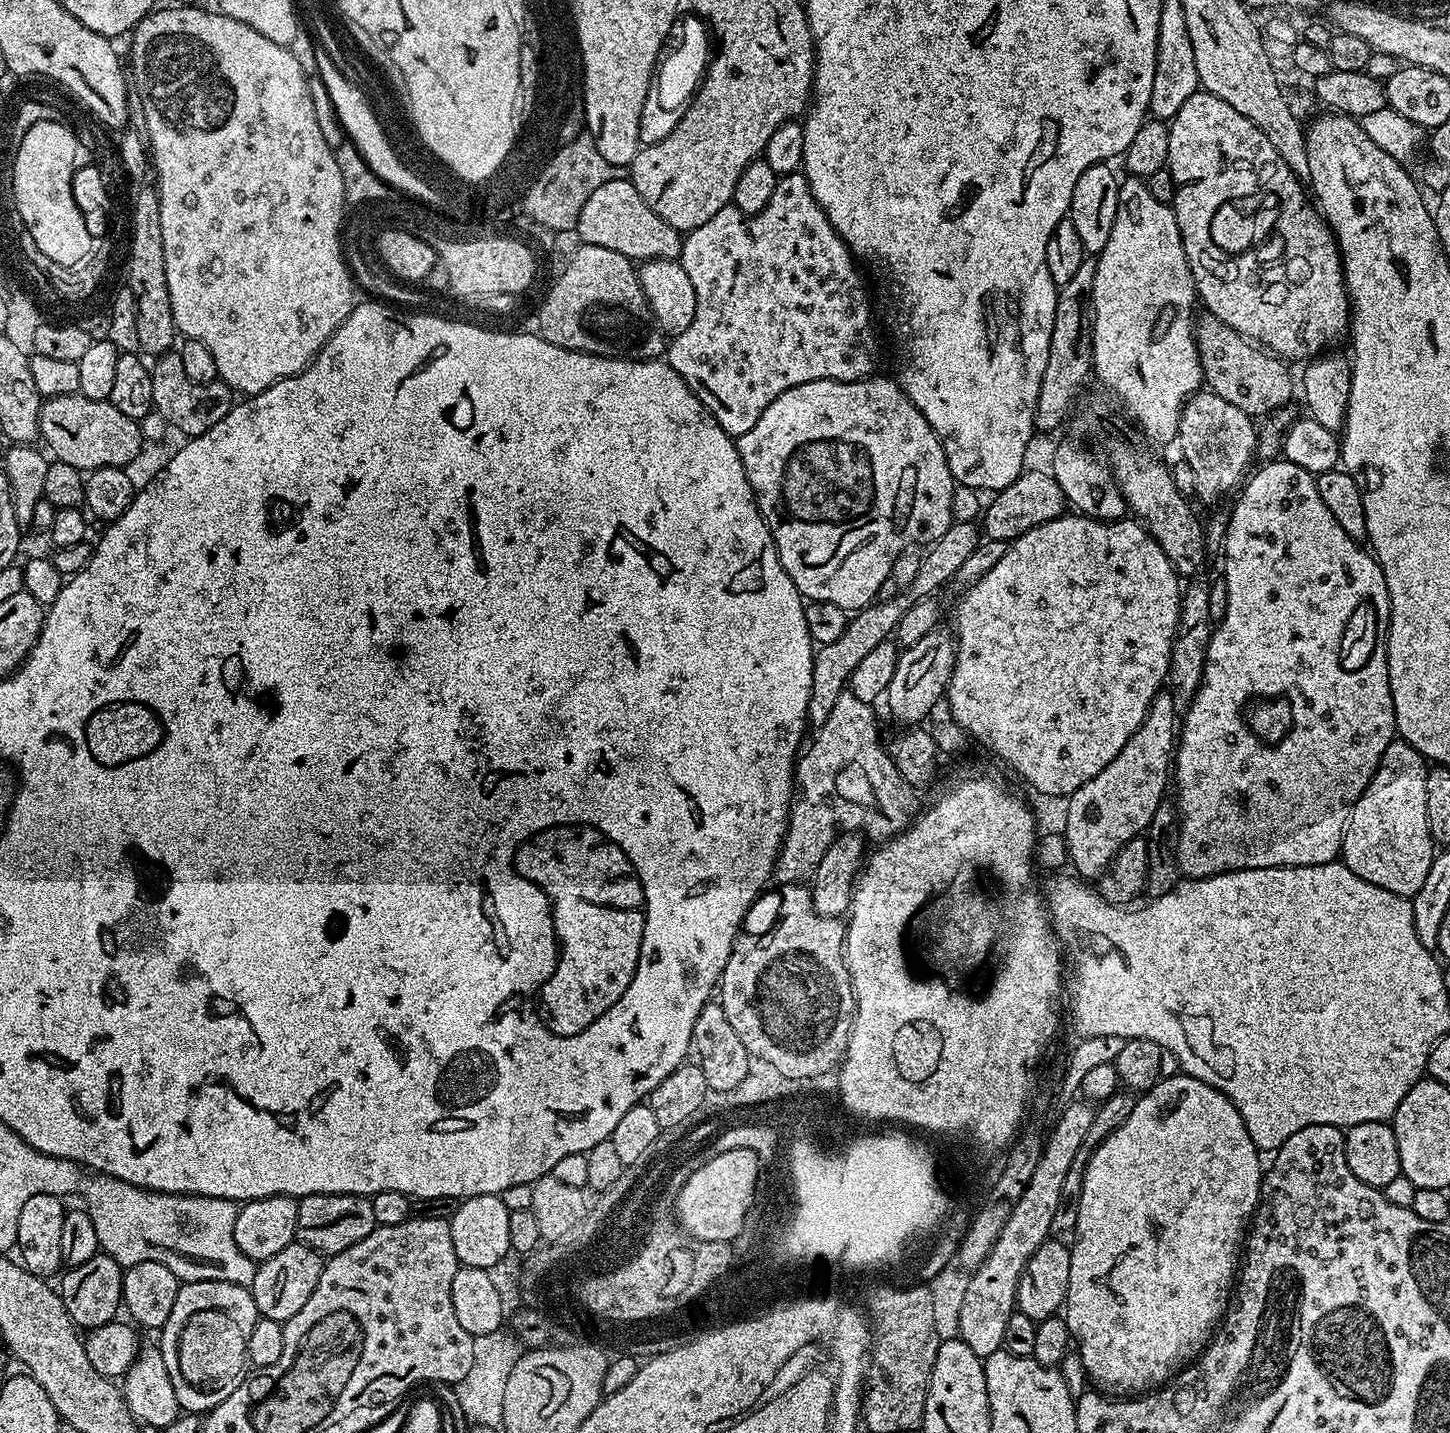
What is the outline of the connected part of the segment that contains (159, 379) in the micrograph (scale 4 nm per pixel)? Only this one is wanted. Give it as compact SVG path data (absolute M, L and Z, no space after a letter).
M169 350L164 355L157 355L151 365L154 398L152 407L165 419L167 426L185 431L187 437L203 436L214 422L222 422L234 403L234 393L223 380L217 378L209 384L195 384L186 378L186 369L182 367L179 351Z

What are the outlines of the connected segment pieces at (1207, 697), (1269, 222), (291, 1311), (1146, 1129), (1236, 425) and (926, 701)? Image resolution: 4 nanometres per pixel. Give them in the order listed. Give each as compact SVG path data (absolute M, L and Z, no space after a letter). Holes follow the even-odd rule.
M1283 458L1264 462L1260 469L1247 477L1246 483L1239 489L1235 497L1236 505L1231 505L1228 517L1228 533L1222 545L1224 571L1222 577L1226 582L1226 614L1213 627L1210 646L1206 650L1206 666L1202 674L1202 682L1192 705L1183 713L1182 723L1178 728L1178 743L1174 749L1174 807L1178 813L1178 835L1176 837L1176 861L1180 867L1181 877L1189 880L1201 880L1217 876L1223 872L1237 872L1247 868L1297 868L1298 866L1318 866L1331 864L1341 855L1344 846L1344 828L1352 813L1352 807L1362 798L1362 790L1374 778L1380 765L1382 754L1386 754L1386 746L1390 746L1397 735L1396 719L1394 718L1394 702L1390 694L1390 678L1388 677L1388 618L1392 615L1392 607L1388 605L1388 587L1382 574L1380 564L1361 541L1350 538L1318 494L1316 476L1302 470L1302 466L1294 466ZM1352 554L1352 560L1346 556ZM1334 568L1346 568L1346 584L1344 576L1332 576ZM1334 586L1338 586L1338 602L1332 602ZM1358 604L1360 618L1354 616ZM1374 628L1380 628L1380 636L1376 636ZM1258 680L1274 684L1280 692L1280 738L1246 738L1242 732L1242 716L1234 712L1234 704L1240 696L1242 688L1254 688Z
M1197 90L1194 94L1190 94L1190 98L1186 98L1186 103L1182 106L1182 110L1178 110L1178 114L1168 124L1168 133L1170 134L1170 150L1168 151L1168 163L1166 165L1168 173L1174 178L1176 183L1176 193L1172 199L1172 209L1176 211L1176 221L1178 222L1178 230L1182 234L1182 246L1186 250L1186 262L1190 266L1190 274L1194 278L1196 283L1196 294L1201 305L1204 304L1211 315L1217 316L1222 322L1226 322L1226 326L1230 326L1235 332L1240 332L1242 335L1247 336L1249 340L1255 342L1257 345L1263 346L1265 349L1271 350L1275 355L1283 358L1285 361L1293 362L1292 360L1300 360L1299 362L1307 361L1309 358L1315 358L1325 351L1340 335L1347 333L1350 328L1350 301L1348 299L1348 288L1344 284L1344 262L1340 258L1340 247L1336 244L1336 237L1332 235L1332 230L1328 226L1327 220L1318 211L1317 205L1310 199L1309 193L1302 185L1301 177L1295 176L1290 170L1290 166L1286 166L1286 162L1282 162L1282 154L1278 154L1278 150L1274 150L1274 146L1270 143L1270 138L1266 138L1266 134L1262 134L1262 130L1258 130L1258 126L1254 126L1254 122L1250 122L1250 118L1246 118L1242 114L1238 114L1238 110L1234 110L1234 106L1230 106L1230 102L1222 102L1222 98L1218 98L1214 94L1205 92L1203 90ZM1226 180L1232 180L1228 182L1228 188L1236 190L1238 194L1244 194L1246 198L1246 192L1250 194L1248 196L1248 208L1244 204L1244 208L1238 208L1242 212L1242 216L1250 210L1252 206L1252 220L1246 218L1250 224L1252 224L1252 252L1258 252L1262 250L1268 242L1270 242L1270 236L1274 232L1274 226L1276 226L1276 212L1280 210L1280 304L1262 304L1258 298L1252 298L1252 296L1244 296L1244 294L1236 294L1236 284L1230 284L1230 276L1224 272L1218 272L1218 274L1212 274L1210 272L1210 264L1214 264L1214 260L1218 256L1214 256L1214 250L1220 254L1220 264L1230 260L1218 246L1218 242L1214 240L1214 234L1210 234L1210 214L1214 212L1220 212L1226 204Z
M299 1242L286 1246L286 1250L278 1250L274 1258L259 1261L250 1289L257 1313L266 1320L283 1322L294 1318L294 1314L306 1306L310 1294L314 1294L314 1286L318 1286L318 1278L322 1278L325 1263L325 1257Z
M1165 1075L1157 1080L1149 1092L1137 1099L1140 1101L1129 1110L1124 1124L1118 1125L1097 1146L1092 1156L1092 1165L1085 1170L1084 1181L1080 1184L1080 1205L1076 1208L1076 1244L1071 1245L1070 1286L1062 1315L1085 1364L1087 1375L1108 1388L1117 1388L1120 1394L1147 1394L1159 1389L1181 1370L1189 1367L1190 1362L1195 1361L1208 1347L1218 1325L1229 1311L1234 1273L1242 1260L1246 1229L1255 1217L1256 1207L1260 1205L1262 1153L1250 1138L1250 1130L1246 1130L1242 1114L1234 1102L1230 1102L1226 1094L1214 1090L1214 1086L1198 1082L1198 1078L1193 1076L1175 1075Z
M1201 390L1184 403L1176 434L1179 455L1194 469L1197 501L1216 506L1227 492L1235 493L1241 487L1250 472L1248 463L1257 455L1258 428L1253 417L1238 410L1238 406L1230 406L1230 402L1218 398L1211 390Z
M948 630L926 634L926 638L918 638L914 646L901 651L894 678L890 678L890 686L886 693L888 708L900 726L920 726L933 715L932 707L939 700L941 703L945 699L955 661L956 638Z

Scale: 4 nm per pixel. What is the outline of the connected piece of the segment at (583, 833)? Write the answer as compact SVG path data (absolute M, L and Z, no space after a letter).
M559 824L556 828L547 828L538 835L531 836L527 845L516 851L516 872L523 880L528 880L536 887L543 890L548 897L548 903L552 905L552 925L556 931L556 943L558 945L558 955L556 958L556 969L547 980L543 981L538 988L538 1011L544 1025L554 1034L559 1036L573 1036L586 1026L590 1026L593 1017L586 1014L580 1016L580 980L584 980L584 988L588 992L612 992L619 994L632 988L632 980L636 980L636 972L640 972L640 960L644 960L644 936L648 936L648 900L644 896L644 887L640 884L640 879L636 877L636 872L632 864L626 858L626 854L610 838L606 838L596 828L591 828L585 824Z

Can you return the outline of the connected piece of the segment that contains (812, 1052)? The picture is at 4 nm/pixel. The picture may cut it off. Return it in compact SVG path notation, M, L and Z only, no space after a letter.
M803 883L785 884L780 891L780 916L781 920L773 926L769 932L761 936L741 935L736 943L732 945L732 953L724 967L724 973L720 975L718 985L718 1003L722 1010L726 1010L726 1019L730 1022L734 1034L738 1034L738 1042L746 1046L746 1050L752 1058L761 1065L773 1068L779 1072L788 1073L790 1076L806 1076L808 1073L825 1072L831 1073L844 1059L844 1051L848 1045L848 1035L852 1029L852 1016L856 1013L856 999L852 996L852 983L848 977L848 964L844 960L844 933L846 924L843 919L835 916L823 916L814 910L812 893Z

